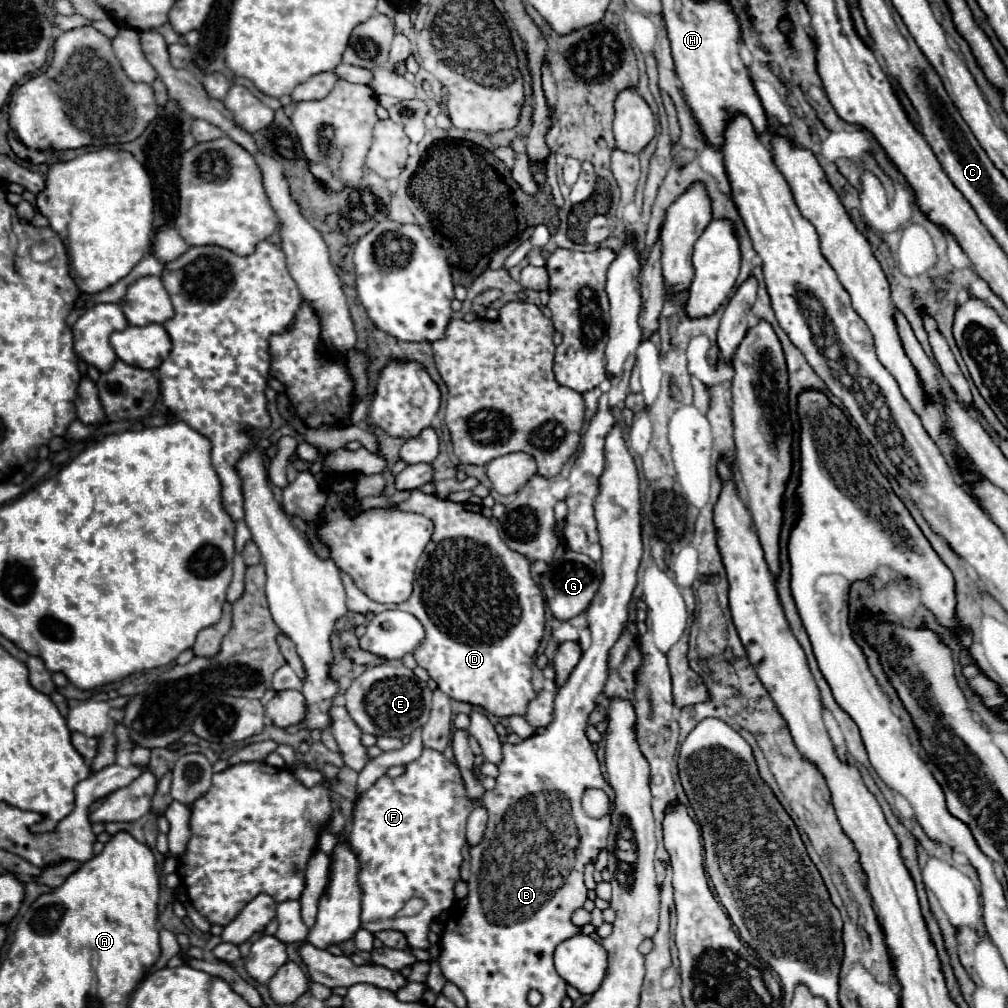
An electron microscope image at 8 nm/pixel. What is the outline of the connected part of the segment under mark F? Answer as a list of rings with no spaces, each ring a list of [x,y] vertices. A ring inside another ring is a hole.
[[[424,748],[422,756],[418,760],[414,760],[412,764],[406,766],[406,772],[398,778],[388,778],[388,776],[382,776],[370,790],[366,790],[358,802],[356,802],[356,808],[354,808],[354,828],[352,828],[352,834],[350,834],[350,848],[352,852],[358,856],[358,862],[360,862],[360,872],[358,872],[358,882],[360,882],[360,892],[362,892],[362,928],[368,928],[370,932],[380,932],[380,930],[400,930],[406,934],[408,938],[408,944],[412,948],[422,948],[422,950],[428,950],[430,948],[430,942],[428,942],[428,930],[430,930],[430,922],[442,914],[444,910],[448,910],[454,902],[454,884],[460,880],[460,864],[462,864],[462,846],[466,842],[466,818],[468,814],[474,810],[474,804],[468,800],[466,796],[466,790],[464,790],[464,782],[462,782],[462,776],[460,776],[460,768],[446,760],[440,752],[432,750],[432,748]],[[410,898],[422,898],[426,902],[426,906],[420,910],[420,914],[416,916],[396,916],[402,906],[410,900]]]

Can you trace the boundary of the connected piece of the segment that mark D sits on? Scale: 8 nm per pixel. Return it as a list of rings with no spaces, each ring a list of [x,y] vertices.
[[[412,490],[408,500],[398,502],[390,508],[422,514],[434,524],[434,534],[416,566],[414,592],[402,604],[378,604],[372,602],[362,590],[358,590],[346,572],[340,572],[342,584],[346,588],[348,610],[360,614],[378,614],[386,608],[398,608],[410,612],[420,620],[426,632],[424,640],[414,650],[414,658],[418,666],[422,666],[430,674],[430,678],[436,680],[442,692],[446,692],[454,700],[482,706],[496,716],[522,716],[522,712],[526,712],[526,704],[536,696],[530,682],[532,662],[542,640],[546,620],[542,592],[530,578],[530,562],[524,556],[518,556],[518,552],[510,552],[510,548],[502,544],[502,538],[498,536],[498,520],[492,516],[490,508],[470,502],[456,504],[450,500],[440,500],[432,494],[424,494],[422,490]]]

